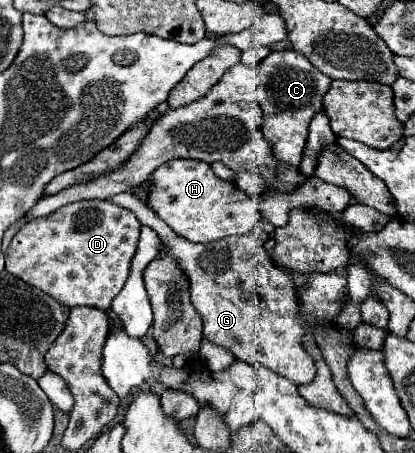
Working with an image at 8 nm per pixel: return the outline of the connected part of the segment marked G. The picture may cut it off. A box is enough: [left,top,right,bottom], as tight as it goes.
[110,193,316,385]

